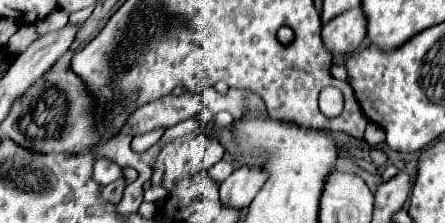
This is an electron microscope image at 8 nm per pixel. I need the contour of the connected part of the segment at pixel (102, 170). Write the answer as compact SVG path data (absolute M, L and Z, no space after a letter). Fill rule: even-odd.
M100 159L94 163L94 169L92 169L92 177L94 181L98 181L98 185L108 185L112 181L116 181L120 177L120 167L106 161L106 159Z

